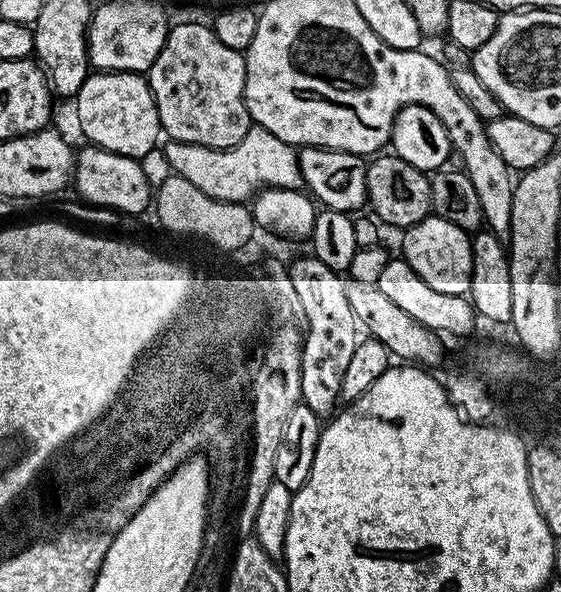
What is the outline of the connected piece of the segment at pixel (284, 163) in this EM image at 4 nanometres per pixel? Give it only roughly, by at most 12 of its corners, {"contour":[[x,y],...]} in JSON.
{"contour":[[249,126],[226,150],[169,140],[170,169],[217,201],[297,188],[297,150]]}

